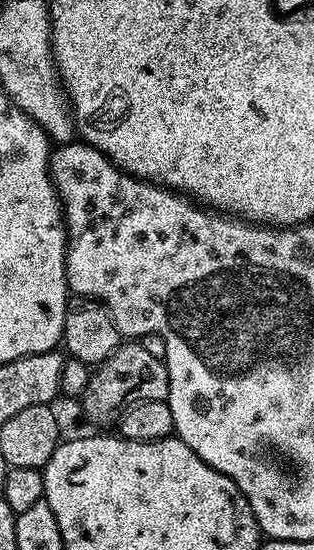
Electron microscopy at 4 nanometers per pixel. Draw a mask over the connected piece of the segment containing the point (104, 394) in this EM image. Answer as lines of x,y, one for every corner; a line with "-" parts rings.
126,342
103,364
93,369
86,393
80,397
80,404
83,414
92,423
113,425
120,413
130,405
138,404
141,400
166,400
169,389
165,363
152,358
152,354
148,354
148,350
144,350
141,343

